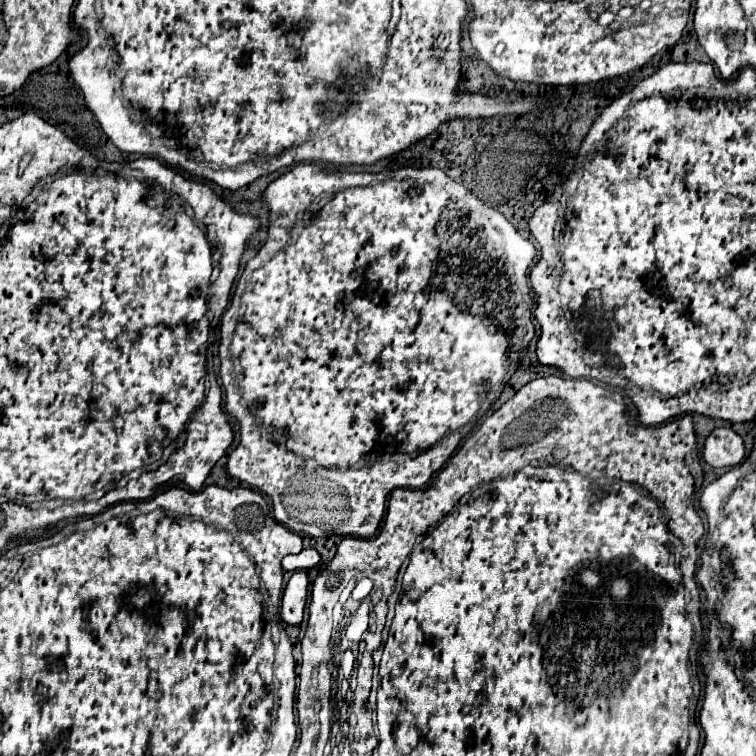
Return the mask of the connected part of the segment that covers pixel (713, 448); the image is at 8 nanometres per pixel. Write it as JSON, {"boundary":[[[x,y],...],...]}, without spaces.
{"boundary":[[[729,427],[713,429],[703,447],[703,459],[711,467],[735,467],[745,457],[743,439]]]}

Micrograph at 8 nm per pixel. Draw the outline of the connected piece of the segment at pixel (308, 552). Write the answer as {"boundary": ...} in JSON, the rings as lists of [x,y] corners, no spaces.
{"boundary":[[[303,549],[297,555],[287,555],[283,559],[283,569],[285,571],[307,571],[307,569],[315,567],[319,561],[321,561],[321,557],[315,549]]]}

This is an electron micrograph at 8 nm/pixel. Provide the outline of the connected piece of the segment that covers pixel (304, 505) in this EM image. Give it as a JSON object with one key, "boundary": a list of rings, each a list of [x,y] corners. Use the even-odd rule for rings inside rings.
{"boundary":[[[299,163],[291,171],[271,181],[261,195],[269,211],[267,243],[245,267],[243,279],[247,281],[239,297],[241,321],[237,323],[231,345],[229,345],[233,375],[239,379],[241,389],[245,389],[243,397],[247,399],[247,403],[255,403],[253,405],[255,417],[243,411],[243,403],[239,403],[239,389],[235,389],[233,375],[229,375],[229,371],[223,373],[223,387],[227,389],[225,407],[227,407],[227,413],[239,423],[239,445],[229,455],[227,473],[243,483],[249,483],[251,487],[257,487],[261,493],[271,497],[275,519],[291,531],[305,533],[311,537],[323,537],[323,535],[373,537],[383,519],[387,495],[397,487],[421,487],[431,479],[435,471],[443,467],[443,463],[451,457],[451,453],[457,449],[461,439],[467,437],[467,433],[477,425],[477,421],[481,420],[483,415],[488,413],[489,407],[498,399],[501,392],[496,391],[502,391],[515,373],[514,370],[517,370],[518,360],[514,355],[523,351],[535,335],[534,325],[531,323],[533,309],[535,309],[535,293],[529,283],[531,265],[535,263],[535,257],[537,257],[533,243],[523,239],[517,233],[517,229],[503,217],[503,213],[487,207],[473,191],[469,191],[463,183],[451,179],[445,171],[433,167],[416,168],[416,171],[416,179],[407,177],[401,181],[399,179],[381,181],[377,179],[379,175],[373,175],[373,173],[333,171],[315,163]],[[321,193],[335,193],[335,195],[329,195],[317,205],[313,205],[311,209],[307,209],[311,201],[315,201]],[[259,427],[261,427],[261,433],[273,439],[279,447],[275,447],[275,443],[267,443],[267,439],[259,435]]]}

